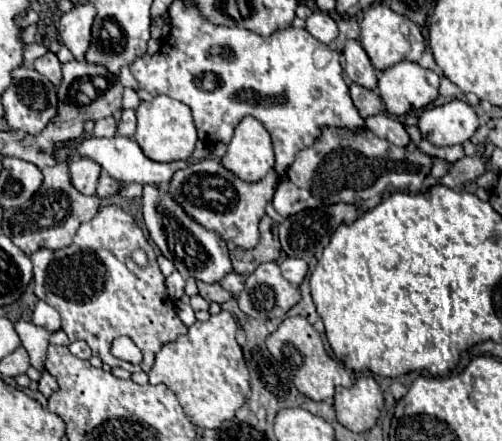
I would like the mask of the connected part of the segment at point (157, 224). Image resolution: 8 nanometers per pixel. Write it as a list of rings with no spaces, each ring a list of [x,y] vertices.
[[[146,185],[144,195],[142,195],[142,205],[144,205],[146,229],[150,231],[152,241],[184,277],[194,277],[204,283],[218,283],[222,277],[232,273],[232,263],[230,263],[226,241],[218,233],[208,231],[202,225],[194,223],[164,189]]]

